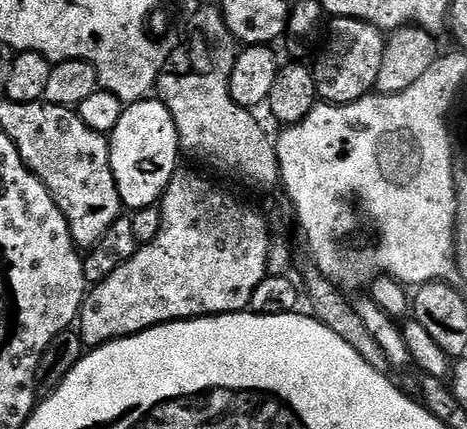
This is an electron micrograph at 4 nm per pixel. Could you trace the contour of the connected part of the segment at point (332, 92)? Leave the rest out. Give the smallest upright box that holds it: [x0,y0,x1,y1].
[312,17,388,105]

